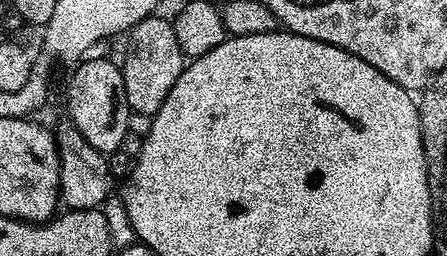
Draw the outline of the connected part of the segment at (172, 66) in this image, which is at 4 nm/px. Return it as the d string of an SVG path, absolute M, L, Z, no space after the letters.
M148 18L131 29L132 45L129 46L124 60L122 59L126 102L135 115L137 112L145 118L155 116L162 102L166 102L170 86L178 82L186 63L184 52L176 44L171 23L167 19L165 21L154 19Z

